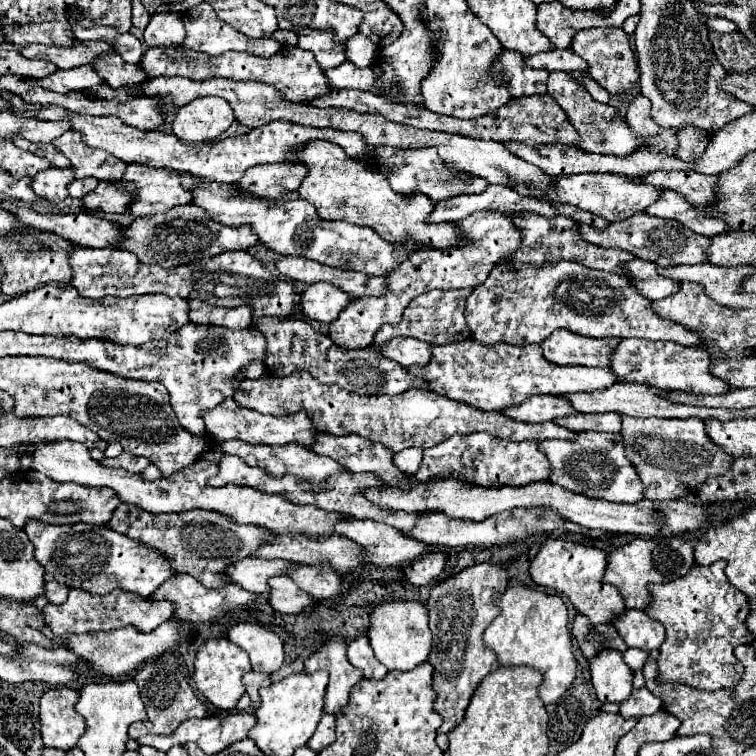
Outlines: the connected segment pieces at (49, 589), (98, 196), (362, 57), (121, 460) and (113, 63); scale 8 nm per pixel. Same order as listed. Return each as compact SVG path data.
M53 580L45 582L45 598L51 604L63 604L65 598L67 598L67 594L69 594L69 588L67 586L63 586L59 582L53 582Z
M99 182L99 186L85 194L85 198L81 200L81 208L83 210L91 210L91 212L127 212L129 210L129 200L135 192L133 184L127 186L113 186L111 182Z
M357 32L357 34L347 42L345 54L347 54L347 60L355 62L359 68L365 68L365 66L373 66L375 56L377 56L377 48L371 44L369 38L365 38L363 34Z
M123 452L117 458L103 458L99 464L109 466L109 468L123 468L127 472L139 474L141 470L145 470L149 466L149 460L147 458L137 458L137 456L131 456L127 452Z
M115 52L103 54L101 58L95 58L91 64L101 76L101 80L113 88L129 88L147 80L147 76L137 64L123 62L121 56Z

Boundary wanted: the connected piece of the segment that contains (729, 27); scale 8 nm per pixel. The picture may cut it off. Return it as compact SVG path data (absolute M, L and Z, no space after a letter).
M707 18L705 26L715 32L735 32L737 30L737 26L733 26L733 22L729 22L727 18Z

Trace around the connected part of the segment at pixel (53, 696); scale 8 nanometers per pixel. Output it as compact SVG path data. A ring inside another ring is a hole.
M67 686L47 690L41 696L41 734L45 746L69 750L85 732L85 720L75 712L77 690Z

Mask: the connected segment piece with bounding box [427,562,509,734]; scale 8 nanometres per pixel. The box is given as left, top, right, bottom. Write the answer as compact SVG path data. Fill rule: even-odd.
M473 564L449 576L437 584L433 584L427 610L429 610L429 628L433 632L433 650L429 654L429 662L433 664L433 688L437 692L435 710L443 716L443 724L439 732L451 732L465 716L465 708L479 686L481 678L485 678L497 656L483 644L483 630L493 622L499 614L497 606L493 604L493 594L505 590L507 586L507 572L495 564Z

